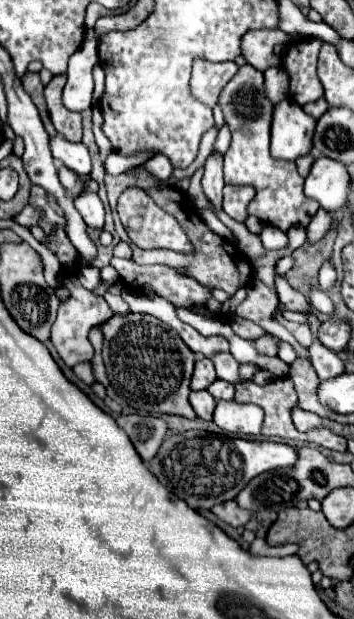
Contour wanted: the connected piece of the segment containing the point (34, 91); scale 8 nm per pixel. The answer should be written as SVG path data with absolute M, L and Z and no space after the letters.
M27 72L25 78L23 78L23 84L25 84L27 94L33 98L35 106L39 108L39 114L41 114L41 120L43 120L43 126L45 126L47 134L49 134L49 136L55 136L57 132L55 132L55 128L53 128L53 124L51 124L51 120L49 120L49 112L47 112L45 98L43 98L43 84L41 84L41 80L39 80L39 74Z

